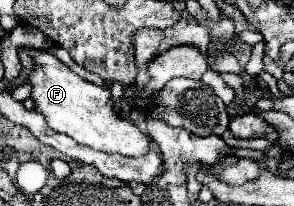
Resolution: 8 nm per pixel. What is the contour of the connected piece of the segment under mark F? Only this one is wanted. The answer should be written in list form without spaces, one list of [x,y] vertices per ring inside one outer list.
[[[18,47],[18,51],[26,51],[34,63],[34,69],[24,79],[24,83],[32,87],[30,99],[34,101],[34,111],[44,115],[50,129],[64,133],[82,145],[106,153],[122,153],[128,157],[148,153],[150,147],[148,135],[144,135],[134,123],[120,119],[120,115],[112,111],[112,99],[106,87],[94,85],[78,77],[50,51],[40,51],[32,47]]]

